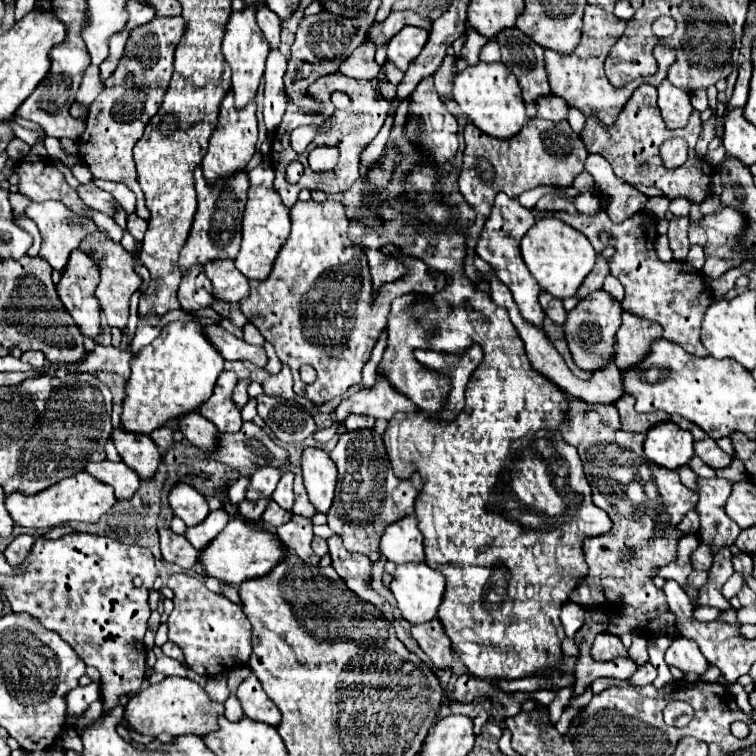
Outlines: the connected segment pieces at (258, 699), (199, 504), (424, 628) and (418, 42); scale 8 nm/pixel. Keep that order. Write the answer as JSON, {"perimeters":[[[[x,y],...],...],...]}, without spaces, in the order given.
{"perimeters":[[[[250,674],[236,690],[236,696],[242,704],[242,710],[248,718],[256,722],[266,722],[270,726],[278,726],[280,722],[280,710],[274,702],[270,702],[268,694],[262,690],[262,684],[254,674]]],[[[178,484],[170,490],[170,506],[188,528],[198,526],[198,522],[204,522],[206,514],[210,514],[206,498],[188,484]]],[[[438,620],[412,626],[412,636],[418,642],[418,646],[422,648],[422,652],[430,658],[434,668],[448,670],[452,666],[454,654],[452,654],[452,648],[450,648],[450,640],[444,634]]],[[[404,26],[388,44],[388,60],[400,68],[408,70],[410,62],[420,54],[424,44],[428,42],[428,32],[416,26]]]]}

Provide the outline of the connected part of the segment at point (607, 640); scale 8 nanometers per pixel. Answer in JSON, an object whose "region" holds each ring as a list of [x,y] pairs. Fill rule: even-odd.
{"region":[[[598,634],[592,648],[590,648],[590,656],[594,660],[614,660],[618,656],[628,656],[626,648],[622,646],[618,636],[612,634]]]}

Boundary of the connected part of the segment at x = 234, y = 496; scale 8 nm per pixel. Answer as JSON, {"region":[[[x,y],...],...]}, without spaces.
{"region":[[[248,476],[240,478],[238,482],[234,482],[234,484],[228,488],[228,502],[230,502],[232,506],[238,506],[238,504],[244,500],[246,486],[248,486]]]}

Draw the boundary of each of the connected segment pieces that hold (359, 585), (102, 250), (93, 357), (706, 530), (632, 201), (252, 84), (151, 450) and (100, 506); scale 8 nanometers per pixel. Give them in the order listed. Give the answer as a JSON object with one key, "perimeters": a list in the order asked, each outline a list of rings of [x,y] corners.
{"perimeters":[[[[334,536],[328,540],[330,558],[334,558],[334,570],[340,574],[340,578],[346,582],[346,586],[358,594],[362,600],[372,602],[373,605],[384,610],[386,600],[372,588],[372,562],[367,555],[350,553],[344,550],[342,538]]],[[[96,230],[94,234],[90,234],[80,250],[84,252],[92,252],[92,256],[96,258],[96,262],[100,264],[100,284],[96,288],[96,298],[100,300],[100,306],[102,306],[102,312],[106,316],[106,322],[110,328],[120,328],[124,330],[126,324],[128,324],[128,316],[130,316],[130,298],[132,294],[140,288],[142,284],[142,278],[136,274],[134,270],[134,260],[132,256],[116,242],[112,242],[104,232]]],[[[124,334],[122,338],[122,344],[118,348],[114,346],[98,346],[94,352],[88,354],[88,358],[82,360],[82,364],[68,364],[66,368],[70,372],[98,372],[98,370],[106,370],[106,372],[116,372],[116,374],[122,374],[124,378],[130,376],[130,360],[132,360],[132,338],[128,338]]],[[[698,478],[698,514],[702,520],[700,542],[712,546],[714,554],[722,546],[732,546],[740,534],[738,524],[726,516],[724,504],[732,490],[732,480],[724,478]]],[[[590,154],[586,160],[586,170],[594,176],[596,186],[602,194],[610,196],[610,202],[606,204],[606,214],[614,224],[624,222],[626,218],[640,212],[646,204],[646,196],[640,194],[634,186],[626,184],[612,172],[612,166],[598,154]]],[[[254,6],[242,10],[242,12],[234,12],[230,16],[230,22],[226,26],[226,36],[222,42],[222,54],[226,58],[226,62],[232,68],[232,90],[234,90],[234,106],[238,106],[240,110],[254,100],[262,74],[264,74],[264,64],[270,52],[270,44],[266,42],[266,38],[262,38],[262,30],[256,24],[254,18]]],[[[116,428],[112,432],[114,446],[118,454],[122,456],[122,462],[136,470],[140,480],[150,480],[160,462],[162,462],[162,452],[160,448],[150,440],[150,436],[144,434],[130,434],[124,428]]],[[[80,472],[72,478],[66,478],[48,490],[34,494],[34,496],[24,496],[24,494],[10,494],[6,498],[6,510],[10,512],[10,518],[14,520],[16,526],[20,528],[54,528],[72,520],[78,522],[98,522],[104,512],[108,512],[116,504],[114,490],[96,478],[92,478],[86,472]]]]}

